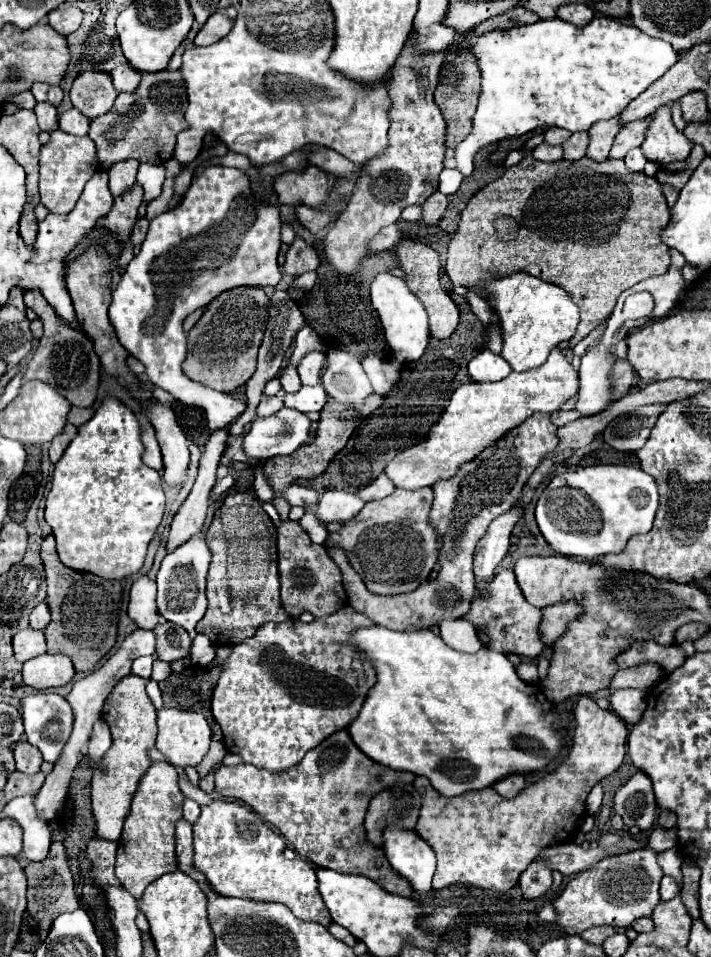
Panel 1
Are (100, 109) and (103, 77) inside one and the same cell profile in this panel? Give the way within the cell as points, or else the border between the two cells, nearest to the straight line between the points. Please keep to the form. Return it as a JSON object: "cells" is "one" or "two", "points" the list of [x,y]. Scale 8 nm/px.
{"cells":"one","points":[[109,94]]}

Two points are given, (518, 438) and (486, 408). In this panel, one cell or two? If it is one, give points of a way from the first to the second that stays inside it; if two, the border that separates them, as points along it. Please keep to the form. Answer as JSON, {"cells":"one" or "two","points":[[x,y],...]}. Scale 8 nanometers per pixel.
{"cells":"two","points":[[487,447],[492,447],[495,443],[498,443],[499,439],[502,439],[508,432],[516,429],[531,415],[534,415]]}

